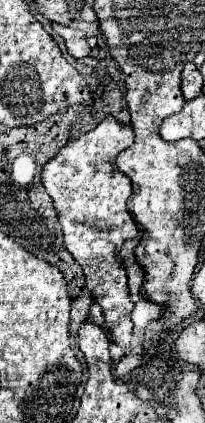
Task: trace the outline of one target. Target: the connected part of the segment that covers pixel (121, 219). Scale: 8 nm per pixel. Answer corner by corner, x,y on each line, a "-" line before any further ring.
107,116
91,132
91,136
71,138
41,172
41,182
53,198
53,206
63,228
65,248
81,264
87,288
93,300
103,308
105,328
111,334
111,340
123,348
125,355
131,351
133,338
133,302
127,292
127,272
119,258
119,250
125,240
137,236
139,228
127,210
131,180
113,164
117,154
129,148
133,140
135,134
129,124
121,124
113,116

